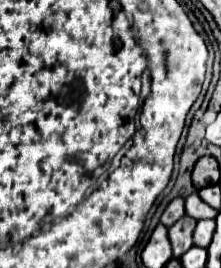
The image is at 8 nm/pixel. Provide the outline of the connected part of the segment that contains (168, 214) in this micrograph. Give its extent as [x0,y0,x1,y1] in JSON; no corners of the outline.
[162,197,184,227]

